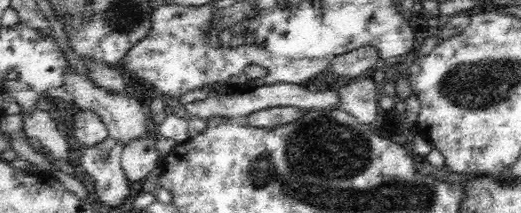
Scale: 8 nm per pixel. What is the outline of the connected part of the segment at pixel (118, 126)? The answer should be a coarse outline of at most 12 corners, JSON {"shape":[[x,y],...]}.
{"shape":[[70,65],[61,89],[95,112],[110,138],[128,146],[148,137],[137,95],[112,96]]}

